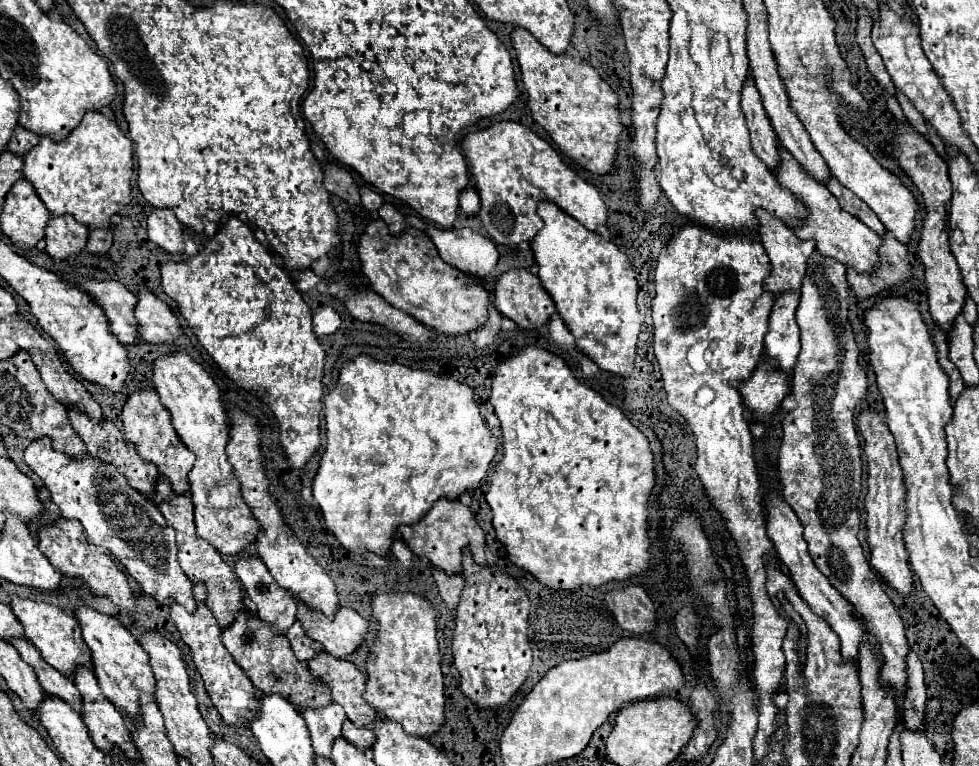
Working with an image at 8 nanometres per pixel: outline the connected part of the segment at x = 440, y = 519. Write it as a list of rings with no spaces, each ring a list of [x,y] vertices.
[[[438,500],[432,510],[422,518],[422,522],[412,524],[412,526],[402,526],[400,528],[400,538],[410,546],[410,550],[420,556],[426,558],[434,568],[440,568],[446,574],[462,574],[462,550],[470,548],[470,552],[474,554],[474,562],[488,566],[486,562],[486,538],[484,538],[484,530],[478,526],[474,514],[470,512],[468,506],[460,504],[460,500]]]

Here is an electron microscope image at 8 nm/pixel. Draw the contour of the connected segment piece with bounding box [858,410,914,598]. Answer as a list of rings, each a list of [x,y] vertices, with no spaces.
[[[864,410],[858,416],[858,430],[864,438],[864,452],[868,460],[868,496],[866,496],[866,530],[872,552],[872,568],[894,588],[900,596],[914,594],[914,576],[908,566],[908,552],[904,546],[904,524],[906,524],[906,486],[896,450],[896,440],[888,430],[882,414],[876,410]]]

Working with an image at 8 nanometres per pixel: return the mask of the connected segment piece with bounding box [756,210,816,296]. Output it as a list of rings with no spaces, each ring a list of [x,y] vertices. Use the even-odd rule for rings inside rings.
[[[758,210],[756,216],[758,216],[758,236],[766,248],[766,254],[770,256],[772,266],[770,276],[766,276],[764,280],[764,288],[776,296],[786,290],[800,290],[806,272],[806,262],[810,254],[816,250],[814,240],[800,240],[790,226],[786,226],[782,220],[776,220],[776,216],[770,216],[770,212],[766,210]]]

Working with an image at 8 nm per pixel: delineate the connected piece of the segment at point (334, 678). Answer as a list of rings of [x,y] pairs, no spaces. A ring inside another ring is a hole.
[[[320,652],[314,660],[308,662],[308,668],[318,680],[322,680],[330,688],[334,702],[344,708],[346,716],[352,718],[354,726],[368,728],[378,718],[378,714],[364,702],[362,696],[366,690],[366,676],[352,662],[338,660],[328,652]]]

